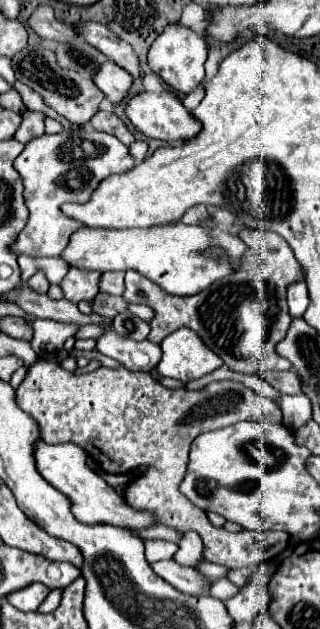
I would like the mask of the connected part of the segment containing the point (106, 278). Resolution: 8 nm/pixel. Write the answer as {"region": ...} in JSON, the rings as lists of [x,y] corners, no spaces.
{"region":[[[118,271],[104,272],[99,282],[99,292],[121,296],[125,289],[125,273]]]}

